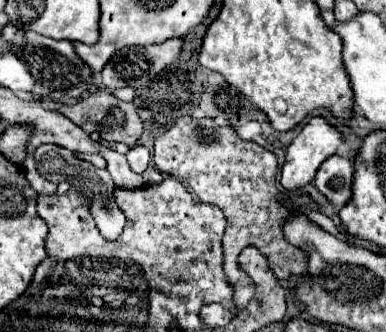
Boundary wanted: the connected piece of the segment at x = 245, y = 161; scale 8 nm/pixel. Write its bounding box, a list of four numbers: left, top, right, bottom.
[154,117,306,307]

